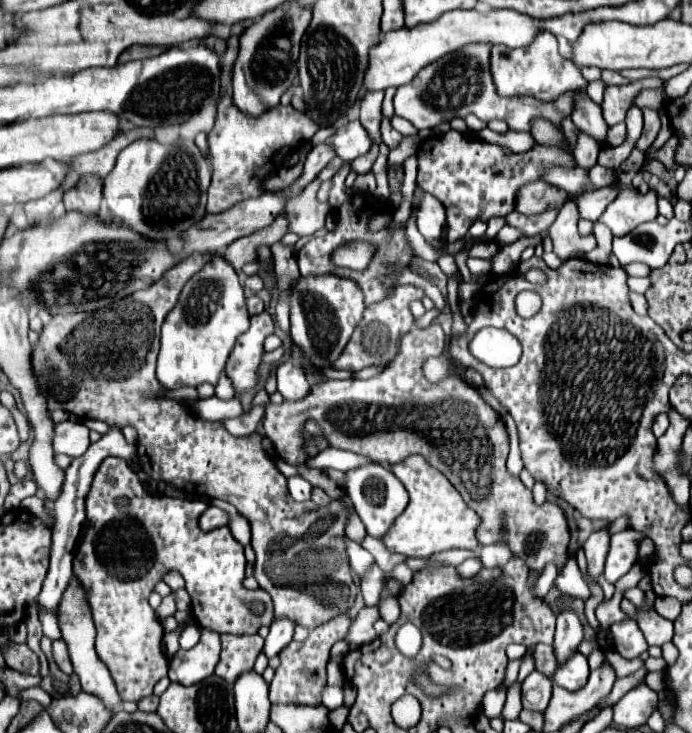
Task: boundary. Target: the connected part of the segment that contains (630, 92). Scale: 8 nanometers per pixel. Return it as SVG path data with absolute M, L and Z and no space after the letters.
M648 77L636 83L628 83L628 85L620 85L620 87L606 87L604 91L604 103L602 103L602 111L604 111L604 119L608 125L616 125L620 121L624 121L626 111L632 107L634 97L638 95L638 91L642 89L650 89L650 87L660 87L664 81L660 77Z

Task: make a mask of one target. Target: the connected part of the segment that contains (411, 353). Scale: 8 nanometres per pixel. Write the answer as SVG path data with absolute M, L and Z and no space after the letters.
M432 323L428 329L414 327L402 337L400 355L380 375L366 381L322 379L298 403L268 403L264 431L272 439L280 459L296 467L300 477L324 489L332 499L344 495L345 472L306 465L310 459L306 455L306 437L302 435L306 421L316 421L322 427L322 435L330 447L368 455L380 465L394 465L412 453L420 453L448 477L466 505L482 517L482 525L478 527L480 545L506 543L512 557L522 559L534 573L542 573L548 563L562 569L568 561L570 543L570 529L562 507L548 501L536 505L532 491L520 477L506 469L510 449L508 429L474 385L460 377L446 377L438 383L430 383L424 377L424 361L442 355L442 351L444 331L440 323Z

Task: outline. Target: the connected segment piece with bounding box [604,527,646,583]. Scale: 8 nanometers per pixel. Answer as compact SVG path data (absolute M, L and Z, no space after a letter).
M630 527L612 535L610 553L608 553L608 559L606 559L606 569L604 569L604 577L610 583L616 583L636 563L638 547L640 547L640 541L644 537L646 537L644 533L634 531Z

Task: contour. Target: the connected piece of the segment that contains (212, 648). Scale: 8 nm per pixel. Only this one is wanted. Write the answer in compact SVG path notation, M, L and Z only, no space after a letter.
M202 629L202 639L194 649L178 651L170 659L168 677L180 685L194 685L214 673L220 657L220 635L210 629Z

